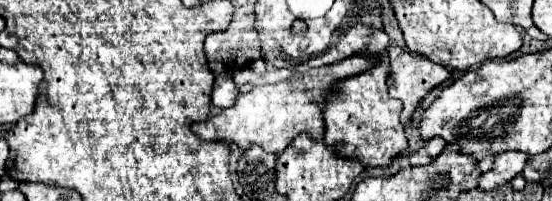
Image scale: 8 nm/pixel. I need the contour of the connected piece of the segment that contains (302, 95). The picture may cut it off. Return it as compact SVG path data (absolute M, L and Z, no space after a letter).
M352 55L338 63L310 69L306 73L296 71L288 81L262 85L254 87L250 93L240 93L234 107L224 109L220 115L210 117L202 123L194 123L192 131L206 141L228 141L236 143L240 149L260 145L268 153L282 153L290 145L290 141L300 133L308 133L314 141L322 141L324 139L322 103L326 95L334 89L338 81L364 73L374 65L378 65L376 57Z

